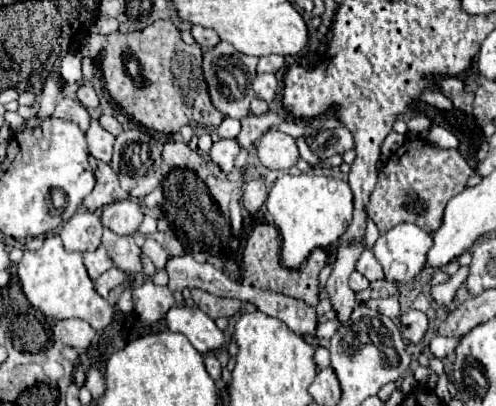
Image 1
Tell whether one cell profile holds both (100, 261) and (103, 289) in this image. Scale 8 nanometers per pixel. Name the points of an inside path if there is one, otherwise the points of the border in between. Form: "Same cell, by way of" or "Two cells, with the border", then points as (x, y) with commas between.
Two cells, with the border (95, 281), (97, 281), (97, 278), (99, 278), (101, 274), (104, 274), (107, 270), (109, 270), (109, 268), (112, 268), (114, 265)

